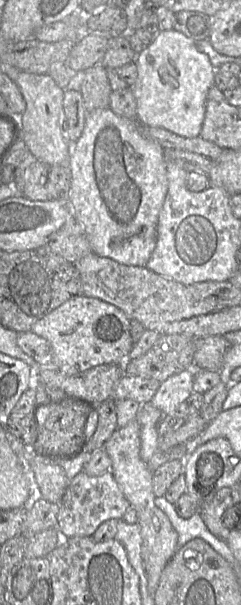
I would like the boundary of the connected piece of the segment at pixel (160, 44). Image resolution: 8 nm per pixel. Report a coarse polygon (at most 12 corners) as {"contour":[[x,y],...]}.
{"contour":[[160,30],[136,55],[140,125],[200,135],[216,69]]}

